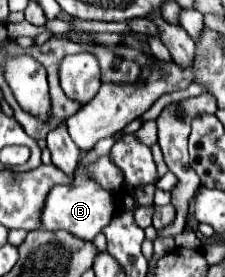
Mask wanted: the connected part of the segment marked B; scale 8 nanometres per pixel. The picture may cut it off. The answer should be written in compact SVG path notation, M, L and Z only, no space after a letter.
M114 137L98 141L96 147L94 147L94 151L88 153L86 163L80 167L78 177L74 179L74 183L72 185L56 185L50 191L50 195L46 199L46 205L44 205L44 211L42 211L42 227L46 231L66 229L66 231L70 231L72 235L76 235L76 237L80 237L84 241L92 241L98 233L102 233L102 227L108 225L108 219L112 219L112 215L114 215L114 201L112 201L112 195L106 189L102 189L100 185L94 185L94 181L88 179L82 169L88 163L96 161L96 157L104 155L104 153L96 153L98 149L112 149L114 143L116 143Z

